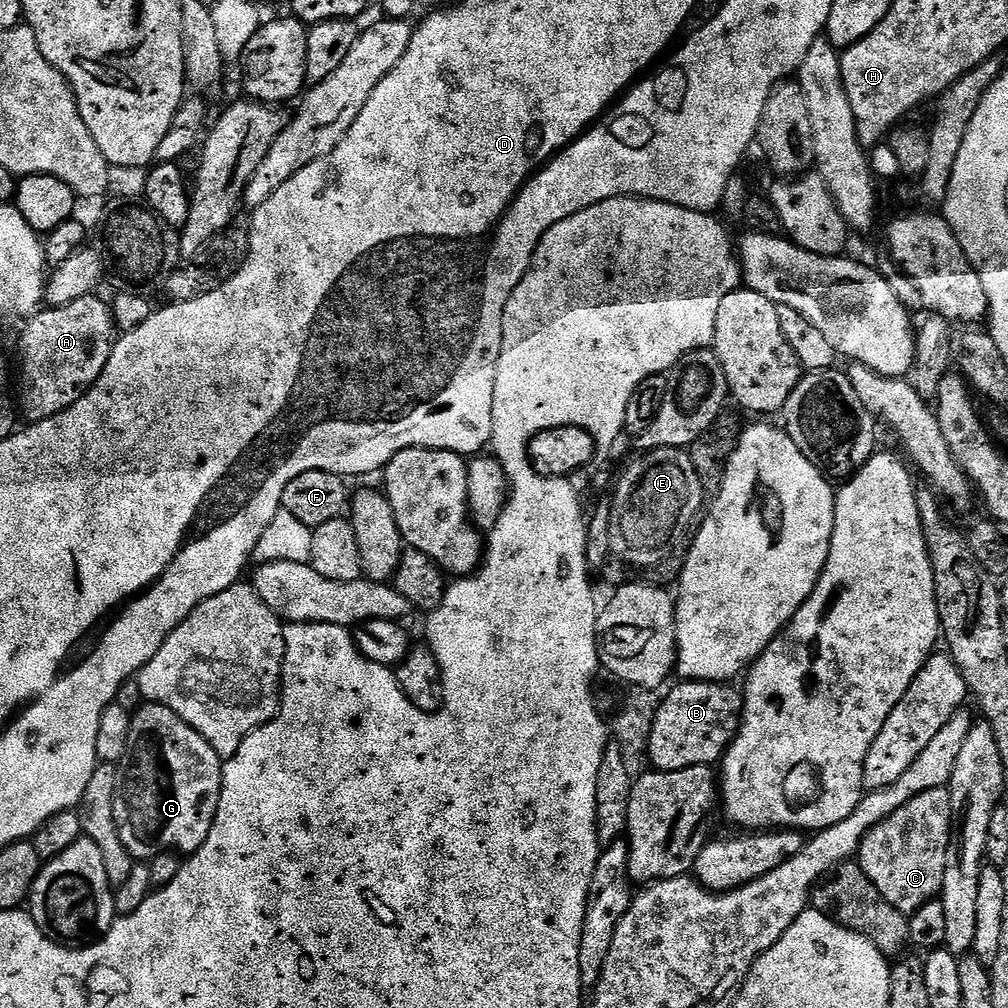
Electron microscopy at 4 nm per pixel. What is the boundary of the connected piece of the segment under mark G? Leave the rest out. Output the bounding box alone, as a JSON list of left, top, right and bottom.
[114,703,224,862]

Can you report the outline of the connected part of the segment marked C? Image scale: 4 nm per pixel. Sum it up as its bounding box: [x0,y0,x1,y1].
[858,788,954,917]

